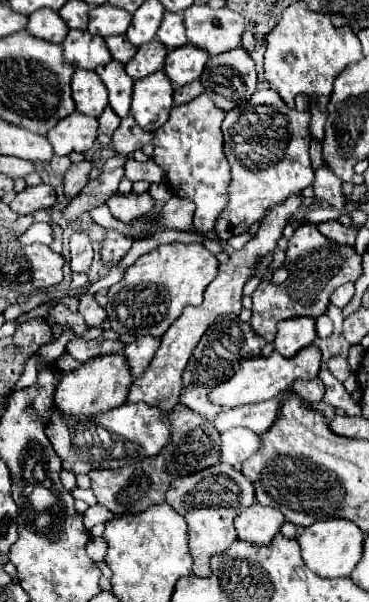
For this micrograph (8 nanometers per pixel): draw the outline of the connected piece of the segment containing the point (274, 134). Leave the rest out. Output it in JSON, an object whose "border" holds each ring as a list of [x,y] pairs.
{"border":[[[274,89],[256,91],[244,107],[234,107],[226,113],[222,133],[224,155],[230,163],[232,179],[228,183],[228,207],[222,209],[214,233],[223,251],[229,255],[234,252],[227,242],[229,238],[248,231],[262,219],[268,207],[314,183],[314,171],[308,157],[308,121],[310,111],[306,97],[300,99],[294,109],[290,109]]]}

